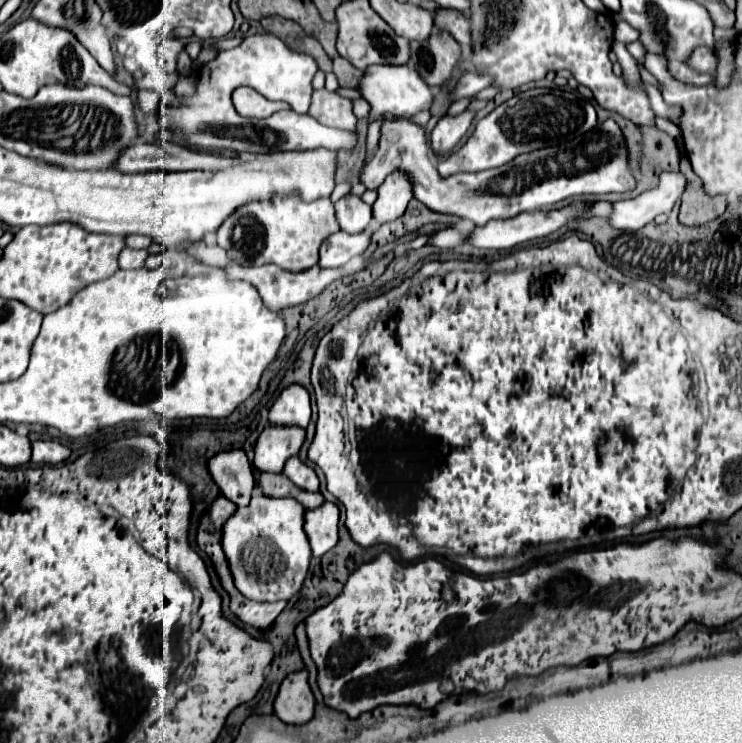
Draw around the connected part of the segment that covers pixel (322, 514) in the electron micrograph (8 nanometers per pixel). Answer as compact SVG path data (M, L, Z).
M324 502L316 510L308 510L304 516L304 530L308 534L312 554L316 558L330 552L338 542L338 518L340 510L332 502Z

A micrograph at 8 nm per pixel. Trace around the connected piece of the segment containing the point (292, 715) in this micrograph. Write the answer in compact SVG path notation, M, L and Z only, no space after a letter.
M292 672L282 682L274 702L274 714L284 724L306 724L314 714L314 696L308 686L308 672Z

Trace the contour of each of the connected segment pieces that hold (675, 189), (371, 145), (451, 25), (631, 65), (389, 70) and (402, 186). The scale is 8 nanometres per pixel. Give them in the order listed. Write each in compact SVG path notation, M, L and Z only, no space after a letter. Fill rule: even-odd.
M662 172L658 188L652 188L636 198L612 204L612 214L606 216L610 228L622 232L636 232L652 222L658 214L668 214L676 200L680 200L686 178L680 172Z
M384 118L370 124L370 128L368 128L368 152L376 150L376 146L378 146L380 136L382 136L382 124L384 124Z
M440 10L436 14L434 22L436 22L436 30L450 32L460 46L466 46L466 48L472 46L468 20L466 20L466 16L462 12L458 12L458 10Z
M614 42L614 52L616 52L616 56L618 56L618 62L622 64L622 76L626 76L630 82L634 82L634 84L638 84L640 80L640 74L638 74L638 66L636 66L636 60L628 54L628 50L626 50L626 44L622 44L622 42Z
M382 64L370 66L364 74L364 78L360 80L360 94L372 106L370 122L380 118L384 112L402 114L402 116L416 116L418 112L432 110L432 104L434 104L430 88L422 82L420 74L416 74L416 70L412 70L410 66L382 66Z
M394 172L386 178L386 182L378 188L378 200L374 202L374 220L378 224L394 222L404 212L408 202L412 200L412 186L402 172Z

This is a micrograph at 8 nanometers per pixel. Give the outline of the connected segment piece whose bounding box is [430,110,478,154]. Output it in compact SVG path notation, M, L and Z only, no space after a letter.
M464 110L462 114L440 118L440 122L434 126L434 130L430 134L432 150L436 154L444 154L450 148L454 148L454 144L458 144L460 138L468 132L468 128L470 128L476 112L478 110Z

